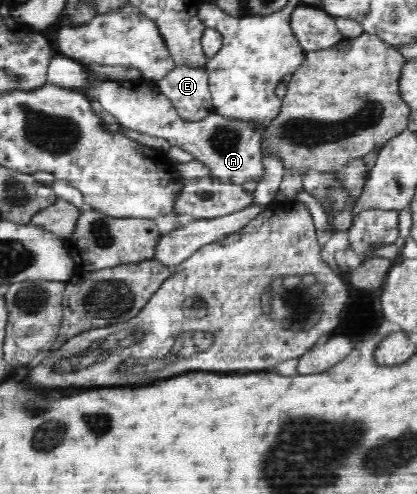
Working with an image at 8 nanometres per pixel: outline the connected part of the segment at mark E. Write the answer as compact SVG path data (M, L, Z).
M176 65L157 85L187 122L199 122L215 111L206 68Z

